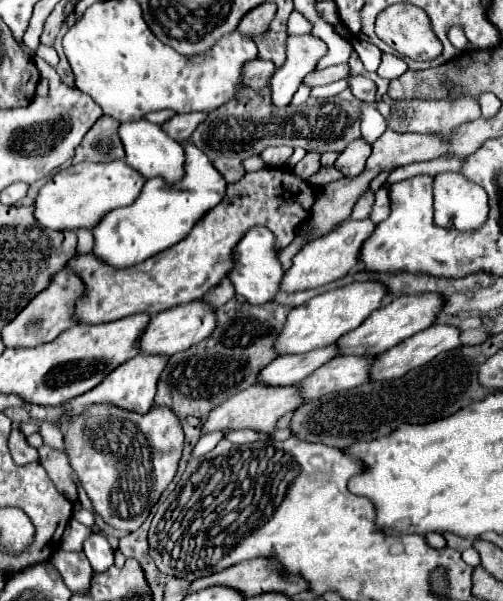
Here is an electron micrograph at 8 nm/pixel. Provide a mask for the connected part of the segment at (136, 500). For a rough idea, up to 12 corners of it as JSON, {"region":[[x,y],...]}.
{"region":[[89,404],[63,434],[95,512],[135,532],[183,456],[171,408]]}

